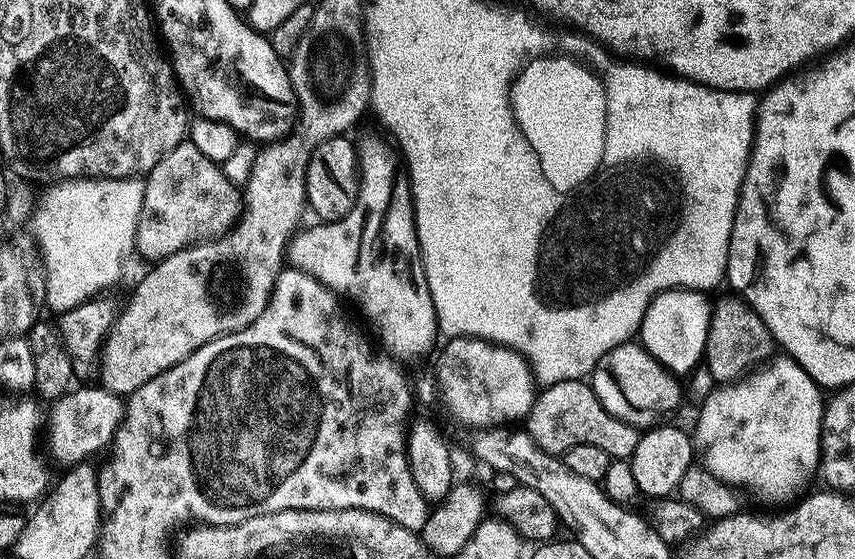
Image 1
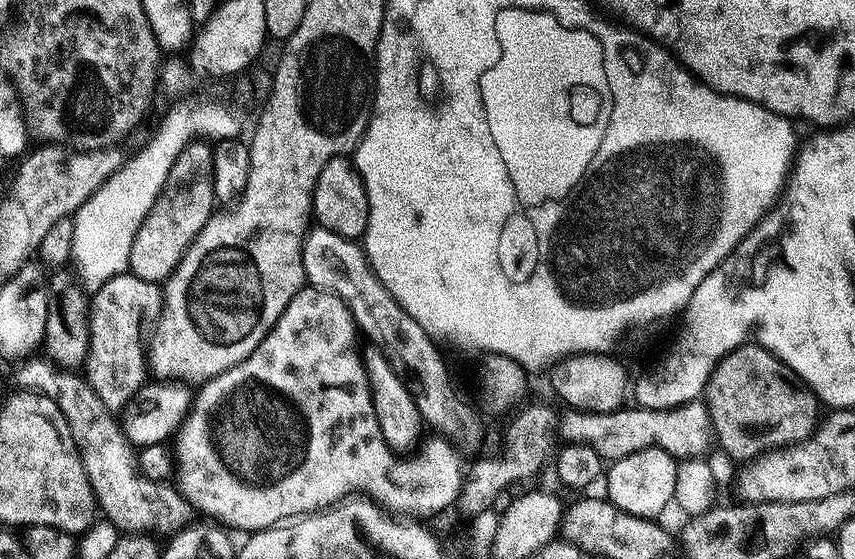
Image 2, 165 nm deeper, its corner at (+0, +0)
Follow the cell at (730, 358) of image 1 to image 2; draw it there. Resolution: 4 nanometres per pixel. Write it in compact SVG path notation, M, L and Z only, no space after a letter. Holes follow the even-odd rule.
M755 342L740 344L732 352L725 353L716 363L704 388L703 403L708 405L708 416L712 420L715 439L736 459L736 462L754 460L762 453L774 448L783 448L797 444L811 435L818 423L816 395L807 384L788 369L772 352L767 352L762 345Z

